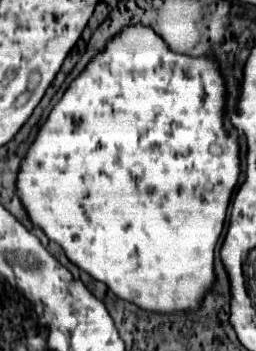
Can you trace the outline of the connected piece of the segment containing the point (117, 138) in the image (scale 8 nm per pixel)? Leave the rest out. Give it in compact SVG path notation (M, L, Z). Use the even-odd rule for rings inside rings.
M126 25L118 31L102 51L98 51L84 71L70 83L62 99L54 105L48 119L40 125L34 141L28 145L24 159L20 161L16 175L16 191L18 199L28 213L30 221L46 233L46 237L58 243L66 257L82 271L86 271L92 279L102 281L108 289L136 307L150 313L188 313L200 309L204 297L212 291L216 281L214 273L214 249L220 239L226 211L234 193L234 187L240 179L240 141L238 135L228 131L224 125L226 113L226 81L220 69L220 63L214 55L204 57L180 57L180 53L172 53L164 39L148 25Z

